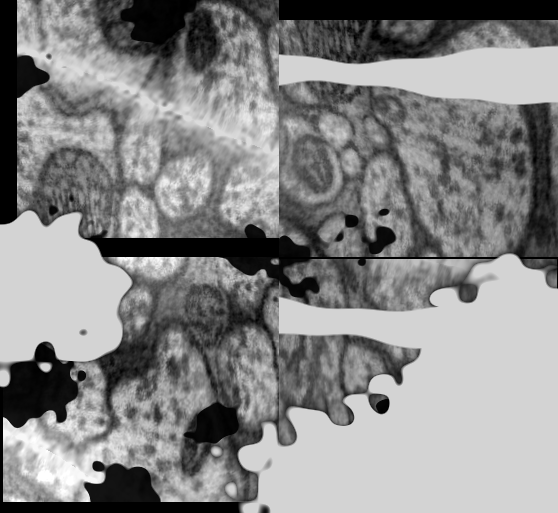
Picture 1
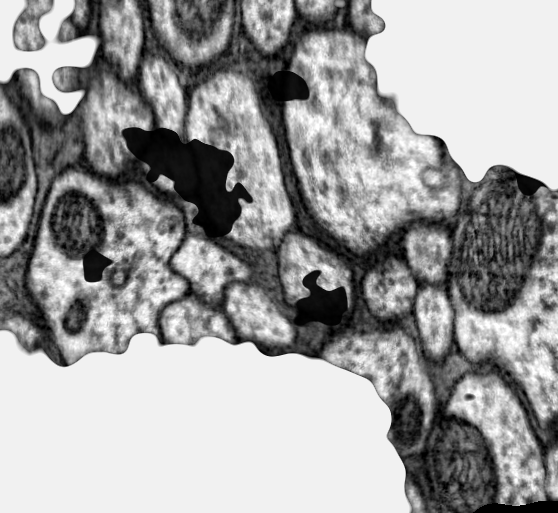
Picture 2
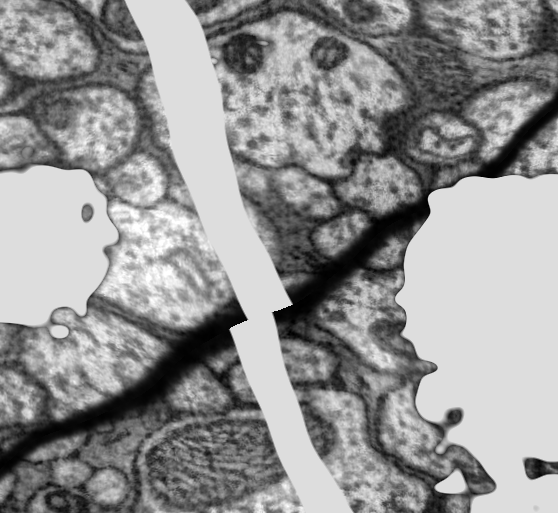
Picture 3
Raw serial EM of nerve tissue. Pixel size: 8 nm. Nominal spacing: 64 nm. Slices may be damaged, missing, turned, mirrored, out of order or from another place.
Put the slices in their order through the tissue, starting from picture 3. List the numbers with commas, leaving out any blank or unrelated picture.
3, 1, 2

